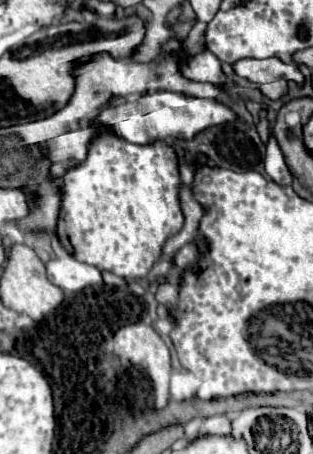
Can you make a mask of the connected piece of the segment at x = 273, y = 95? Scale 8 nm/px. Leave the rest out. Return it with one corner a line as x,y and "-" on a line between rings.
275,81
275,83
267,83
267,85
259,85
259,91
265,95
265,97
269,97
269,99
273,99
273,101
277,101
277,99
281,99
285,93
287,93
287,81

